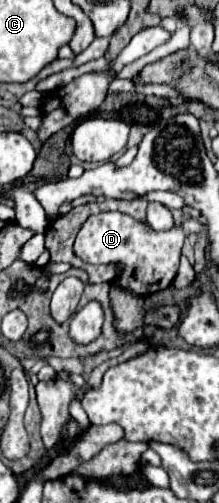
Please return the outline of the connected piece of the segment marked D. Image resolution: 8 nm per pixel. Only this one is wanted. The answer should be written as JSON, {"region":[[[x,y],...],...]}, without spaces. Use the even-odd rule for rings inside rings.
{"region":[[[102,211],[98,215],[90,215],[74,239],[76,257],[86,263],[118,263],[122,271],[116,277],[116,285],[140,295],[150,295],[166,289],[178,271],[180,253],[154,253],[156,233],[146,223],[136,223],[132,217],[120,211]]]}

